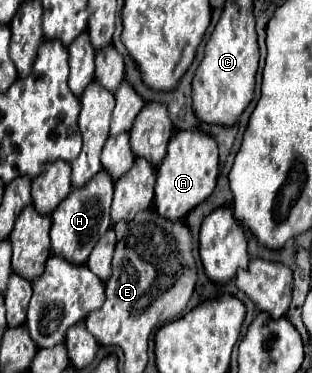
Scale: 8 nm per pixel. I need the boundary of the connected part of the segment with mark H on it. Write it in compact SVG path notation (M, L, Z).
M99 171L85 187L75 187L61 205L51 213L51 249L55 255L65 257L73 265L83 265L93 251L95 243L111 227L111 199L113 199L113 179L107 171Z

